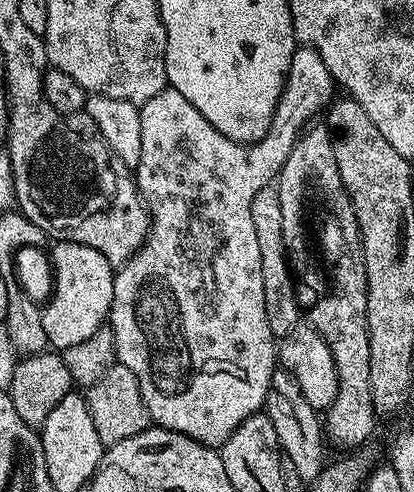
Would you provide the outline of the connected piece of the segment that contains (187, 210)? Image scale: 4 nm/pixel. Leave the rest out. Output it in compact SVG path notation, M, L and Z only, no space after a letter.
M298 46L291 57L289 72L285 74L285 87L281 91L281 100L273 114L271 125L265 136L257 143L236 143L231 137L223 137L183 93L166 86L165 90L155 93L151 101L140 104L141 124L143 125L143 153L139 153L139 165L135 168L137 194L141 202L149 210L149 235L145 243L113 276L113 300L109 309L107 325L113 330L117 362L127 365L135 377L139 377L139 385L143 393L143 401L147 405L150 420L156 426L165 427L168 431L183 433L195 441L208 447L219 449L235 433L235 429L247 417L258 414L264 408L267 391L271 385L271 377L279 367L279 343L271 333L271 325L267 325L267 309L263 305L263 261L259 261L259 241L255 237L255 224L251 222L251 201L259 189L270 186L280 175L291 149L297 144L297 138L305 134L314 122L317 114L324 112L335 98L335 80L333 74L323 65L323 57L314 47Z

